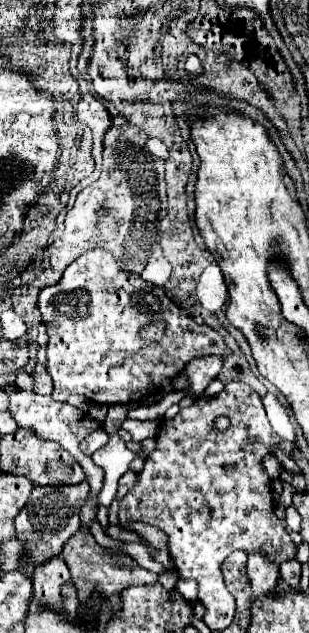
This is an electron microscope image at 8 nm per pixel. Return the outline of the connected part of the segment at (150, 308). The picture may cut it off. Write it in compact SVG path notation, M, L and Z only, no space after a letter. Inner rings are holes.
M107 250L79 256L59 284L39 294L39 312L47 328L47 370L53 378L55 400L83 394L93 404L129 404L153 394L163 378L175 378L193 358L227 354L223 338L205 324L197 324L161 288L119 268ZM155 318L165 320L165 336L157 344L141 342L141 328Z

